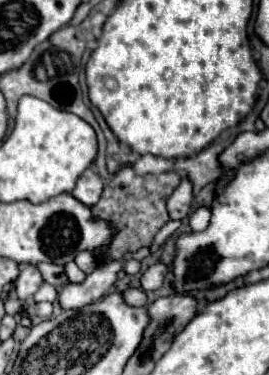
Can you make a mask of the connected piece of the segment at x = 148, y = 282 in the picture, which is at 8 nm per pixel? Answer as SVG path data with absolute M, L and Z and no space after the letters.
M157 263L153 267L149 267L143 277L141 277L141 285L145 291L153 291L153 289L159 289L161 283L163 283L163 277L167 275L169 267L165 263Z

